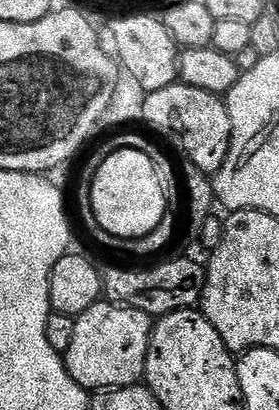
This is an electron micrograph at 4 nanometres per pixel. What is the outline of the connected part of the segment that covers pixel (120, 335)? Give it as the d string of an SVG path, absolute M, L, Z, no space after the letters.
M99 302L91 306L82 316L75 319L75 334L71 338L71 350L63 354L65 369L71 378L86 390L108 390L110 388L131 388L142 383L147 362L147 350L153 333L154 317L138 308L127 308L123 304Z

